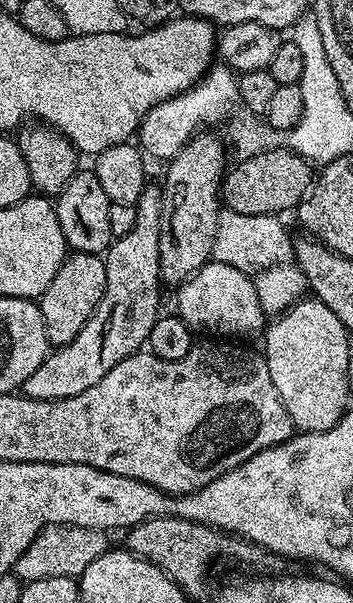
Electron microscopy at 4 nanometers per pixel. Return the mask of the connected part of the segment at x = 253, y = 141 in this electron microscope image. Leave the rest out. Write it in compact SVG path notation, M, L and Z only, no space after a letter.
M225 66L211 67L188 91L160 102L142 119L142 126L136 136L147 157L155 156L161 162L169 162L199 130L214 126L210 124L218 124L221 120L230 120L230 136L234 139L235 146L242 151L243 157L253 156L255 152L271 147L271 133L262 132L263 125L242 107L242 99L238 93L238 76Z

